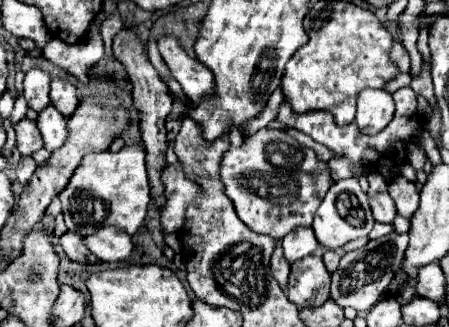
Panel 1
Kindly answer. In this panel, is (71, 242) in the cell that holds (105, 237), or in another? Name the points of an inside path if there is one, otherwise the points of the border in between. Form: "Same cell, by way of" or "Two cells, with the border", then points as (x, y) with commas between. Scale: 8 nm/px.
Two cells, with the border (84, 237), (85, 247), (88, 247), (88, 250), (92, 252), (93, 255), (96, 255), (97, 259), (100, 259), (101, 261)

